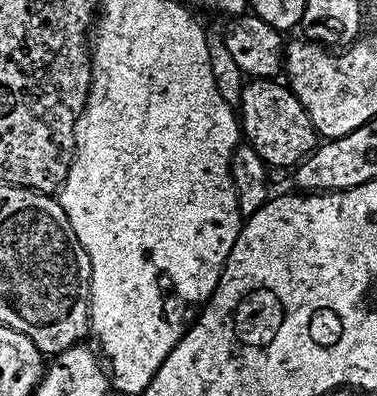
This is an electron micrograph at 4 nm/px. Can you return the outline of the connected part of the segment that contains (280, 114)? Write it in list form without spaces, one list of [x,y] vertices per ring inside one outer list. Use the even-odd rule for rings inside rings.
[[[251,79],[243,89],[241,133],[268,166],[294,167],[316,148],[317,134],[299,96],[275,79]]]

